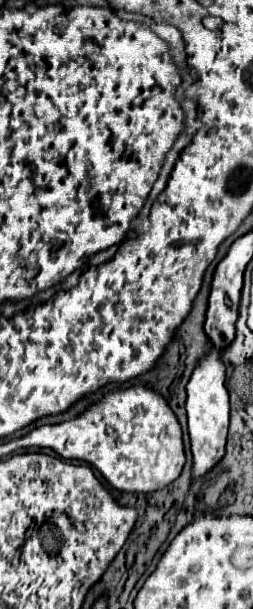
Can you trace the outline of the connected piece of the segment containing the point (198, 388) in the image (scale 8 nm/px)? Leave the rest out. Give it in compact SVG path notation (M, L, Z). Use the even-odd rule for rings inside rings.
M210 350L194 370L188 386L188 436L190 436L190 450L192 450L192 480L202 478L208 474L224 456L226 446L226 432L230 420L230 404L228 404L228 390L224 386L224 364L220 362L216 350Z

